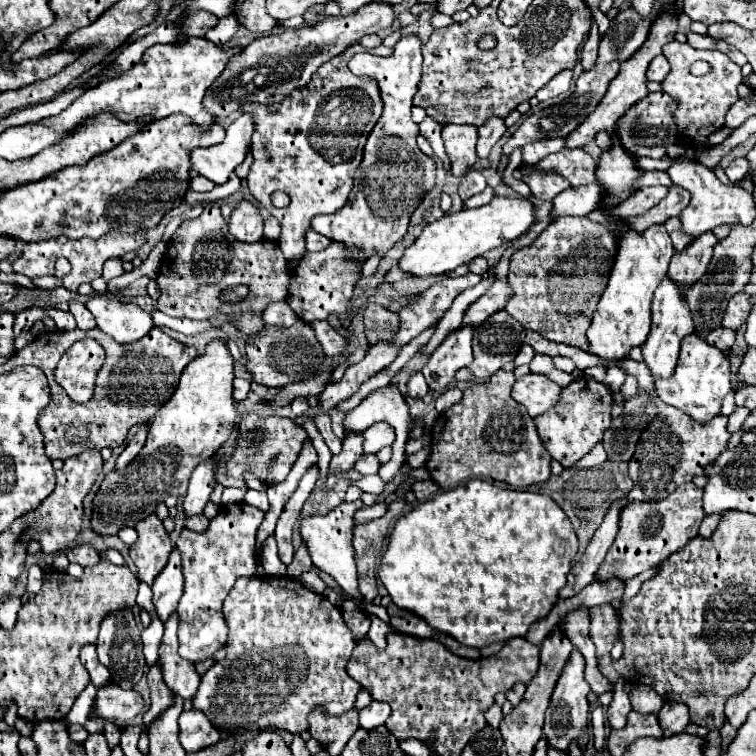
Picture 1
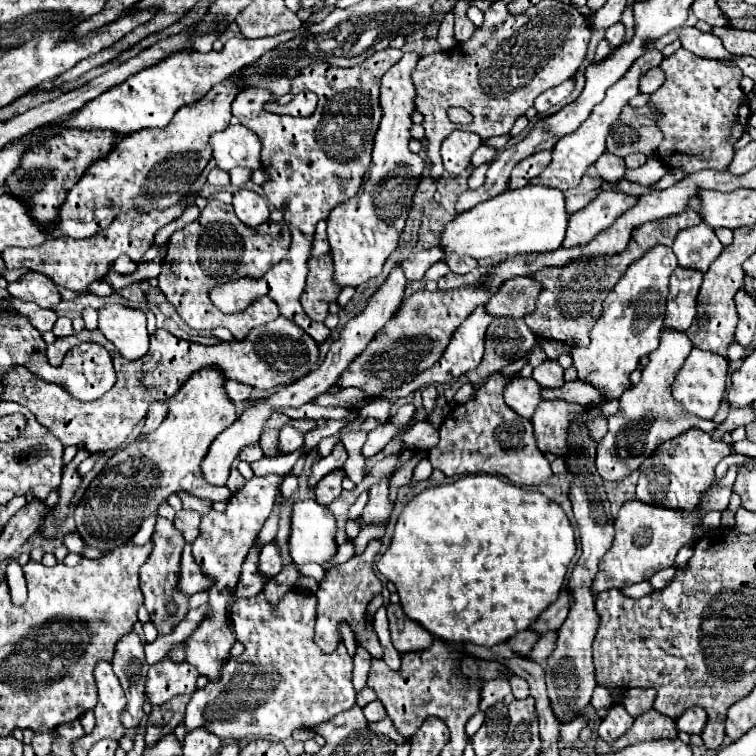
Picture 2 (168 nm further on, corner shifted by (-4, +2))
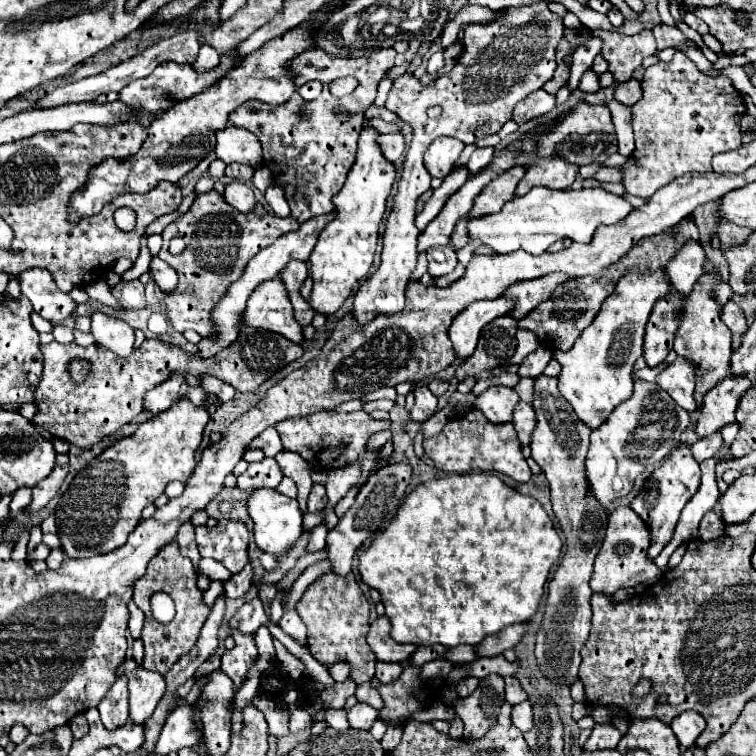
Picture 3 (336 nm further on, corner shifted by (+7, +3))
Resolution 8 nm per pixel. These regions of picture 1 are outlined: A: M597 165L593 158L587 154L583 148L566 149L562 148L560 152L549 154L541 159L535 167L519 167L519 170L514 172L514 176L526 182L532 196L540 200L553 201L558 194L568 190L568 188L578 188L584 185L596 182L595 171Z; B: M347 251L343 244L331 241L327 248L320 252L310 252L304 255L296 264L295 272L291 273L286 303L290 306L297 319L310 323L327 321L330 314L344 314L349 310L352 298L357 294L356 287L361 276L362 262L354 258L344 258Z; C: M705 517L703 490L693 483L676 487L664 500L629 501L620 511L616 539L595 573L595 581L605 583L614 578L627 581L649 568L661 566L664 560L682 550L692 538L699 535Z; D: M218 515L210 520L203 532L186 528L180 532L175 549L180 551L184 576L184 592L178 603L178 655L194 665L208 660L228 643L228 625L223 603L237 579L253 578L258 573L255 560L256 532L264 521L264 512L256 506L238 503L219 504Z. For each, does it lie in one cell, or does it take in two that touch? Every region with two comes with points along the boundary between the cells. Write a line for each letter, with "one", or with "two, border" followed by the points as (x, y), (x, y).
A: two, border (519, 170), (524, 173), (535, 170), (540, 172), (556, 172), (563, 176), (571, 186)
B: one
C: one
D: one

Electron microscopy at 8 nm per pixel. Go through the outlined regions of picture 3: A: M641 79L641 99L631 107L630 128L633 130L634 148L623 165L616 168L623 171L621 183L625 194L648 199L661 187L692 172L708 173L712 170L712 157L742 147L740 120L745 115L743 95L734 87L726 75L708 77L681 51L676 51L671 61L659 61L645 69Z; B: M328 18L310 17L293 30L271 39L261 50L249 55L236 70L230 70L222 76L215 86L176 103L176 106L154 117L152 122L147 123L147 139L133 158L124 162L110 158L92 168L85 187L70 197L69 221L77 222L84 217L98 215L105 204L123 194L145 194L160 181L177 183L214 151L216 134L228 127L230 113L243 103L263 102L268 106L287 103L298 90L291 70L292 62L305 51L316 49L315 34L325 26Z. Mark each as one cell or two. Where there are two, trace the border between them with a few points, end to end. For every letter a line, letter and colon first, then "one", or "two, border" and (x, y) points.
A: one
B: one

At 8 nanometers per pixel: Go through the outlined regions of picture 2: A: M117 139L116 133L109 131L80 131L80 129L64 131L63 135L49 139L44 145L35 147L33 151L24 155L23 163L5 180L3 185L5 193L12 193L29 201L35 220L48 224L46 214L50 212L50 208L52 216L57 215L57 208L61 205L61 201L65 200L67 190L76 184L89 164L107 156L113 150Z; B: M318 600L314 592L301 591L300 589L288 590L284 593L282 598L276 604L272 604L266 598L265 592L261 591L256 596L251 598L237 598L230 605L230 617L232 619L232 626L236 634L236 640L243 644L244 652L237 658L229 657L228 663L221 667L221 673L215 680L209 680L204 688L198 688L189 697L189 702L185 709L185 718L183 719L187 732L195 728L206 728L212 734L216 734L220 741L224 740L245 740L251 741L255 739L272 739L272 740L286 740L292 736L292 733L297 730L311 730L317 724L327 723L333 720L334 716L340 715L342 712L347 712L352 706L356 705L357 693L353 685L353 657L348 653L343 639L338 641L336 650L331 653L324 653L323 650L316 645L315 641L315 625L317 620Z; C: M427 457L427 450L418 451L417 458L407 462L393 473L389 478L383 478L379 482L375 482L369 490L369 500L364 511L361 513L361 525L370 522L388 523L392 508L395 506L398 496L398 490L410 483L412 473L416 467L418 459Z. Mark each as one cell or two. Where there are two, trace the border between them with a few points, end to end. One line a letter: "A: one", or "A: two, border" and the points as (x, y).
A: one
B: one
C: two, border (388, 478), (387, 498), (393, 506)

